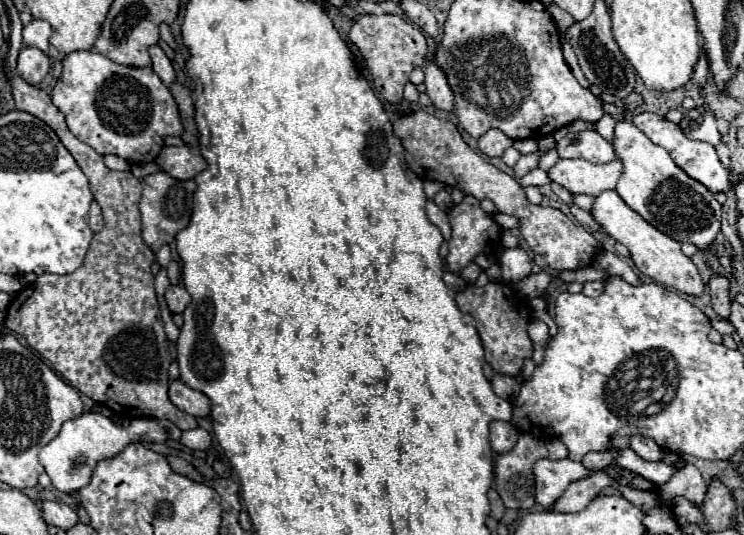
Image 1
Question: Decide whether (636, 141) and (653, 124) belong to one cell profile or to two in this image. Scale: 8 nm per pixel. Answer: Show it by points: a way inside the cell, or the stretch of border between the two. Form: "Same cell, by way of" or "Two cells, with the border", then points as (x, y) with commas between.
Two cells, with the border (630, 117), (632, 123), (652, 143), (664, 147), (674, 160), (674, 163), (684, 171)

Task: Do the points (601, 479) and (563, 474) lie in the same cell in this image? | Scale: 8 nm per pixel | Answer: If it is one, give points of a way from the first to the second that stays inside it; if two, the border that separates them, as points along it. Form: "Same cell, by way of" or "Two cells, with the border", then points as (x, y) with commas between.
Two cells, with the border (549, 510), (562, 496), (562, 493), (568, 488), (570, 483), (585, 479), (594, 471)

